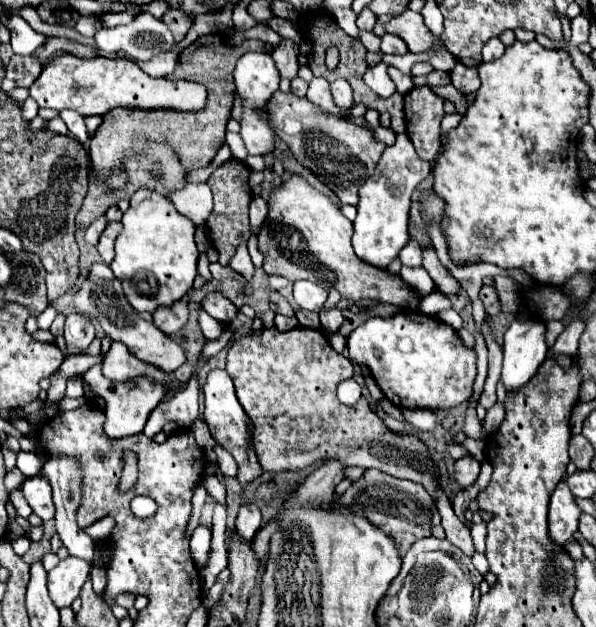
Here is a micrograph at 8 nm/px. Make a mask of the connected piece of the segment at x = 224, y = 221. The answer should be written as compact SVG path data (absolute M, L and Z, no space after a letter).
M228 159L216 171L210 175L208 185L214 193L214 209L206 221L208 237L214 243L214 249L218 251L218 263L222 267L230 267L230 259L236 253L236 247L250 237L250 225L248 225L248 205L252 201L252 189L248 187L248 175L250 169L246 163L238 159Z

